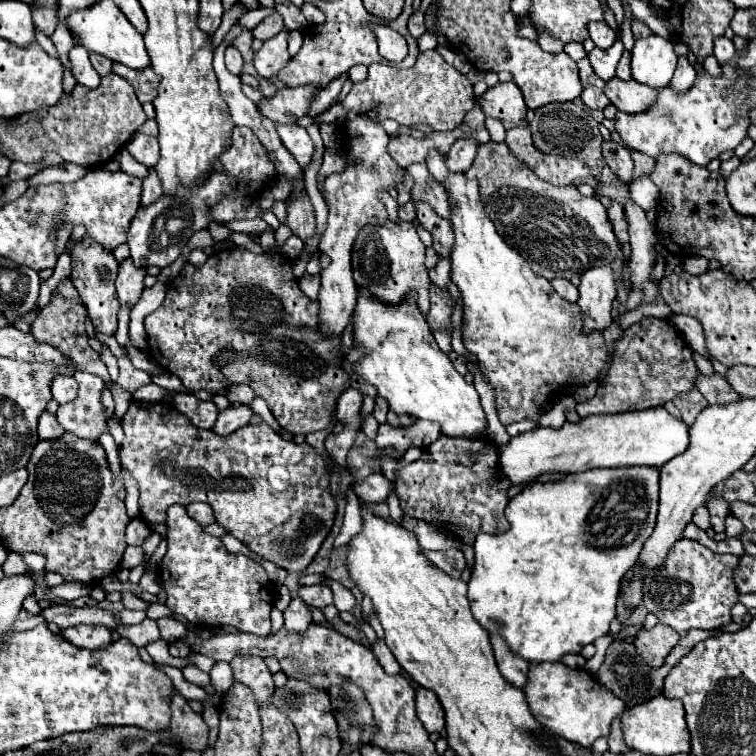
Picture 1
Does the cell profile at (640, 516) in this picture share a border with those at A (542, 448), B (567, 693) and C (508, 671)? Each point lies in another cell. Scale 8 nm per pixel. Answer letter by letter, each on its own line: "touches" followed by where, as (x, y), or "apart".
A: touches (613, 467)
B: touches (544, 661)
C: touches (509, 648)

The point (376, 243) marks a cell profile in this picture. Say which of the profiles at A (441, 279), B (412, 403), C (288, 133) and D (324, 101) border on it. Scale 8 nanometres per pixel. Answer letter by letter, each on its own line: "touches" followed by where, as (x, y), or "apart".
A: touches (429, 277)
B: touches (397, 302)
C: apart
D: apart

